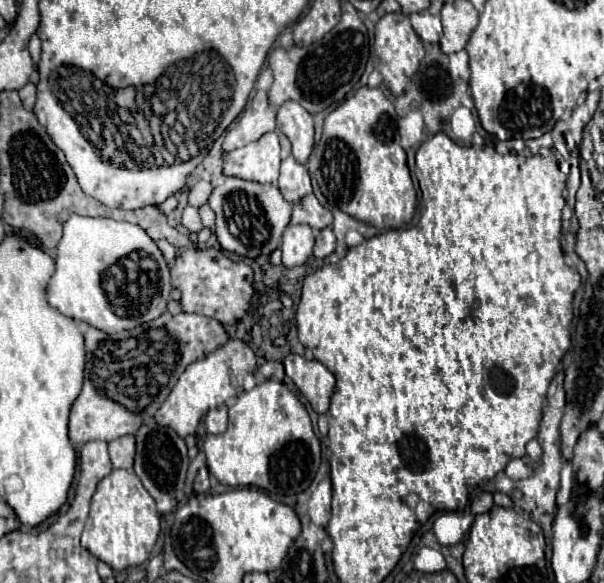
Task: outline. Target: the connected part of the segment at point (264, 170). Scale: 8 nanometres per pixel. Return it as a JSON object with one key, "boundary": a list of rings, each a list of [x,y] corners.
{"boundary":[[[267,132],[259,140],[229,152],[223,164],[223,174],[261,184],[275,184],[279,176],[279,162],[277,132]]]}

